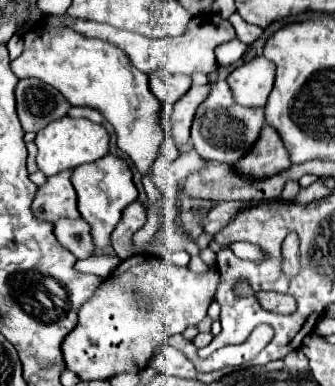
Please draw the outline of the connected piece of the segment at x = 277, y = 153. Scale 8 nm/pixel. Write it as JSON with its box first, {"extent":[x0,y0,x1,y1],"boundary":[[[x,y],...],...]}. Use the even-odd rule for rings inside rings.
{"extent":[233,126,291,180],"boundary":[[[269,126],[261,128],[261,134],[253,144],[253,148],[233,164],[233,168],[241,176],[247,176],[247,178],[251,176],[253,180],[275,176],[277,172],[283,172],[289,166],[291,164],[289,164],[285,146],[281,144],[281,138],[277,136],[277,132],[273,132],[273,128]]]}

